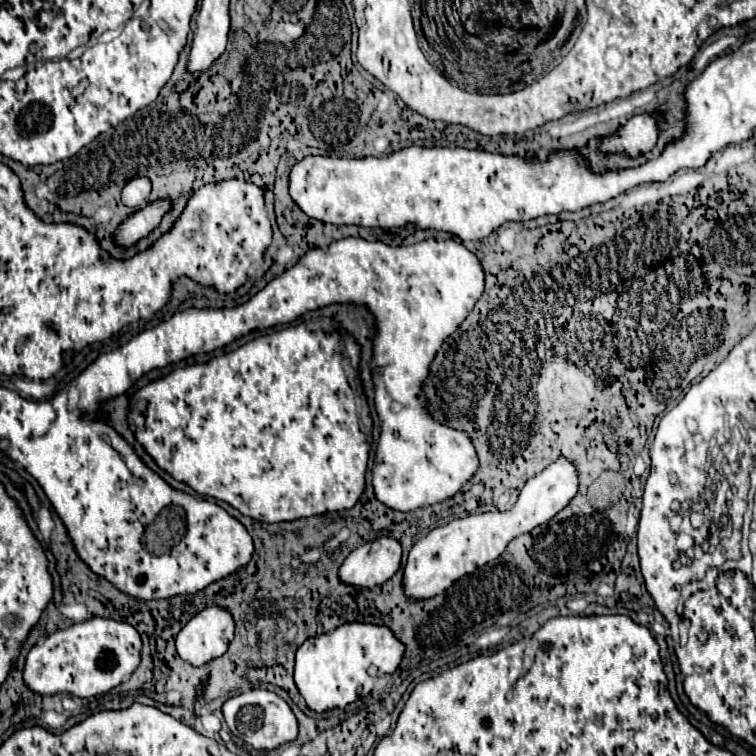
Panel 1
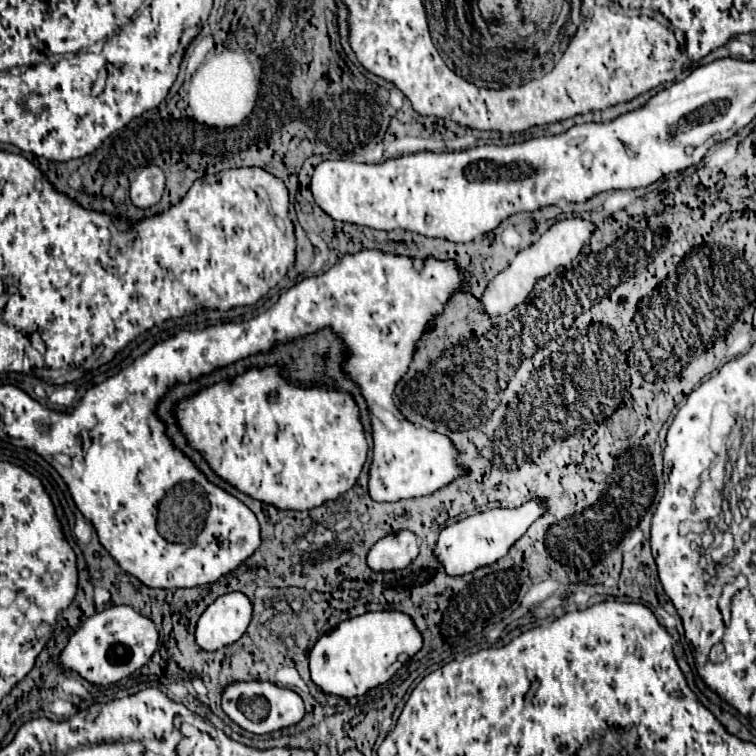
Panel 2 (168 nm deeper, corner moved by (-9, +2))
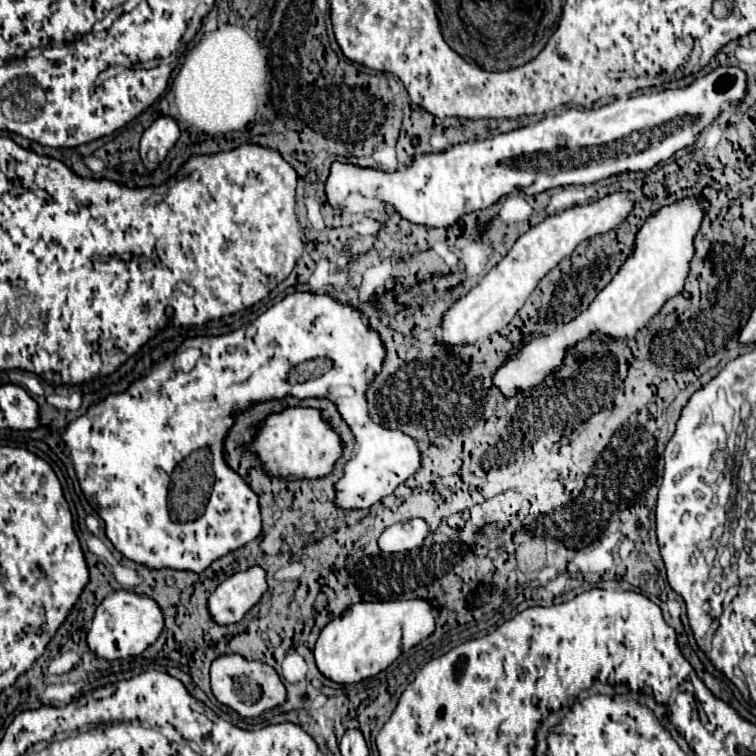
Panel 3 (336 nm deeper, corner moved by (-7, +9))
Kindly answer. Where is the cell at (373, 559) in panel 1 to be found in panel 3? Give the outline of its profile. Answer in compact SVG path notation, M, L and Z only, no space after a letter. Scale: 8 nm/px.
M410 519L404 523L390 525L378 539L378 547L384 553L400 553L416 549L428 535L428 525L424 519Z

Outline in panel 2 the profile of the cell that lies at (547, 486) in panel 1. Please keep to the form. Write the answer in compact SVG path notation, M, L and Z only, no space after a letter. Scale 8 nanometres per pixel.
M530 500L524 506L514 508L514 510L498 508L498 510L480 512L480 514L474 514L466 520L460 520L460 522L456 522L456 524L452 524L440 532L440 538L436 544L436 558L446 568L446 572L450 576L462 576L462 574L474 572L476 568L494 564L502 556L506 556L510 546L528 530L528 526L542 512L544 512L542 502Z

